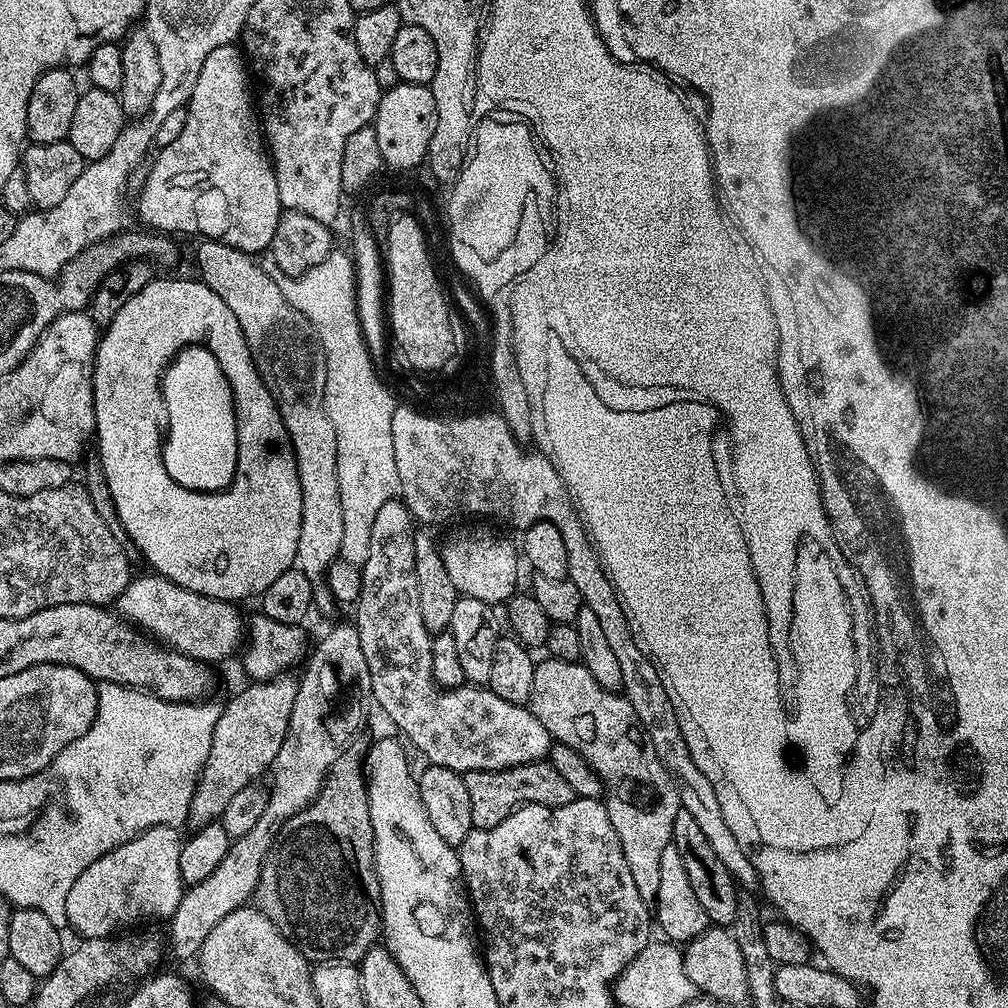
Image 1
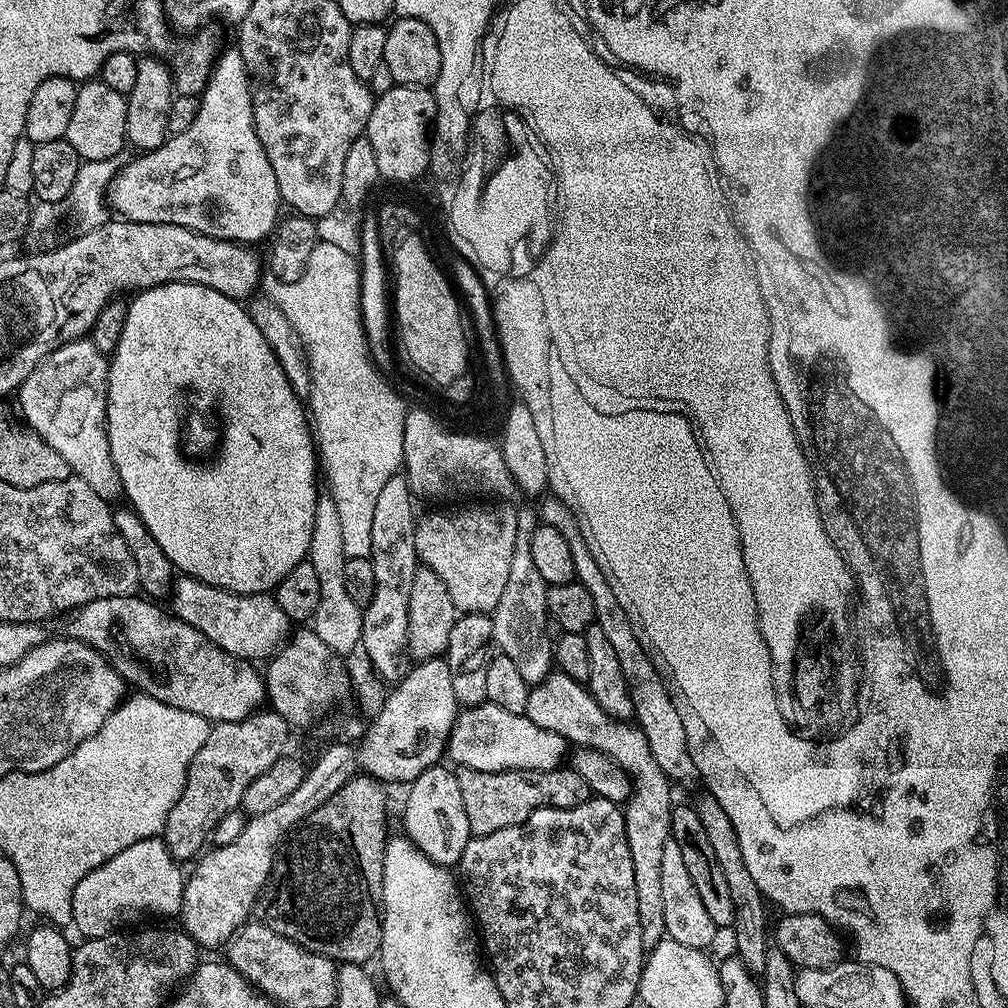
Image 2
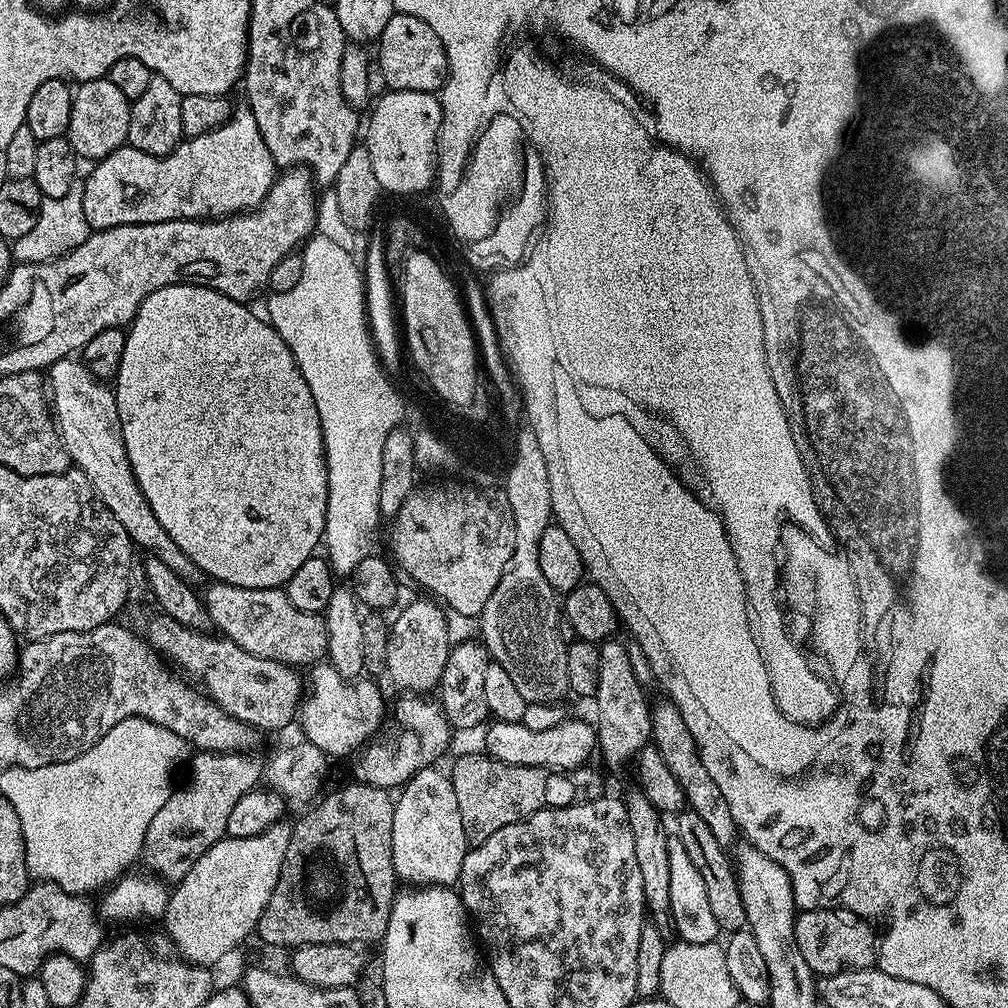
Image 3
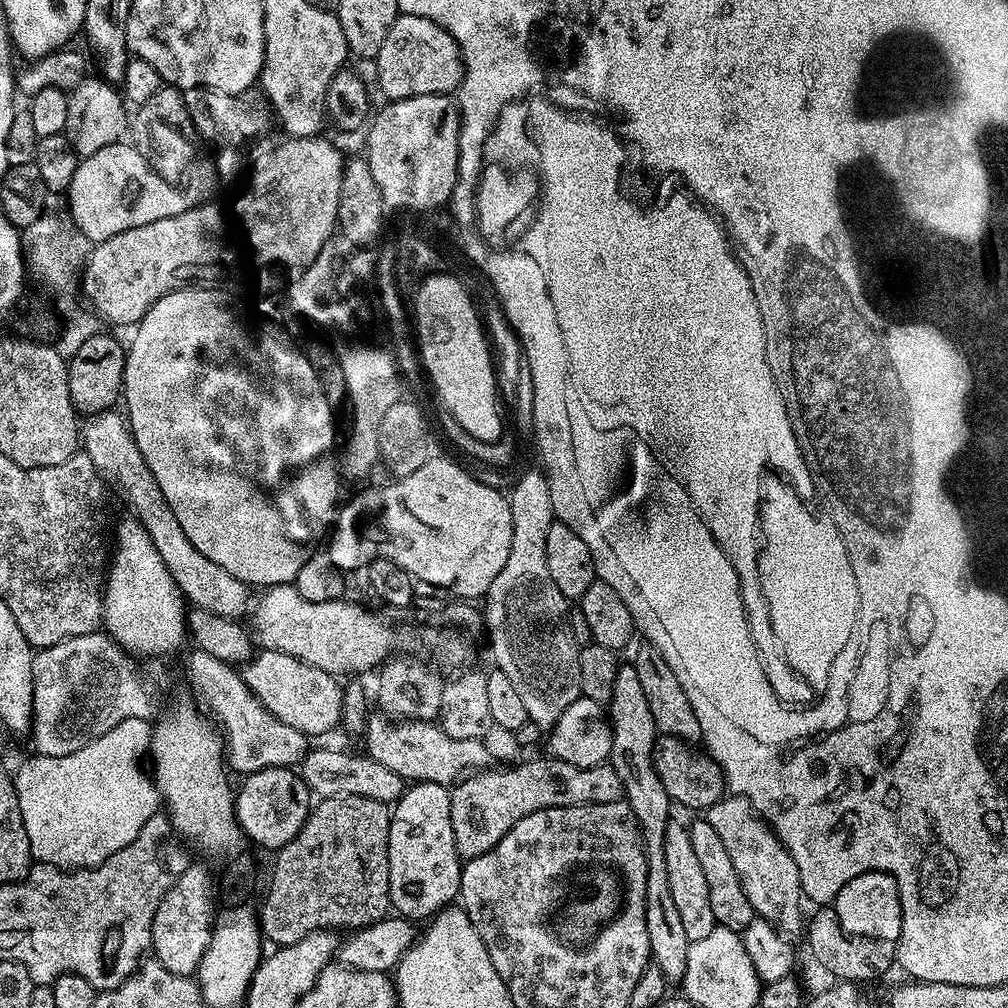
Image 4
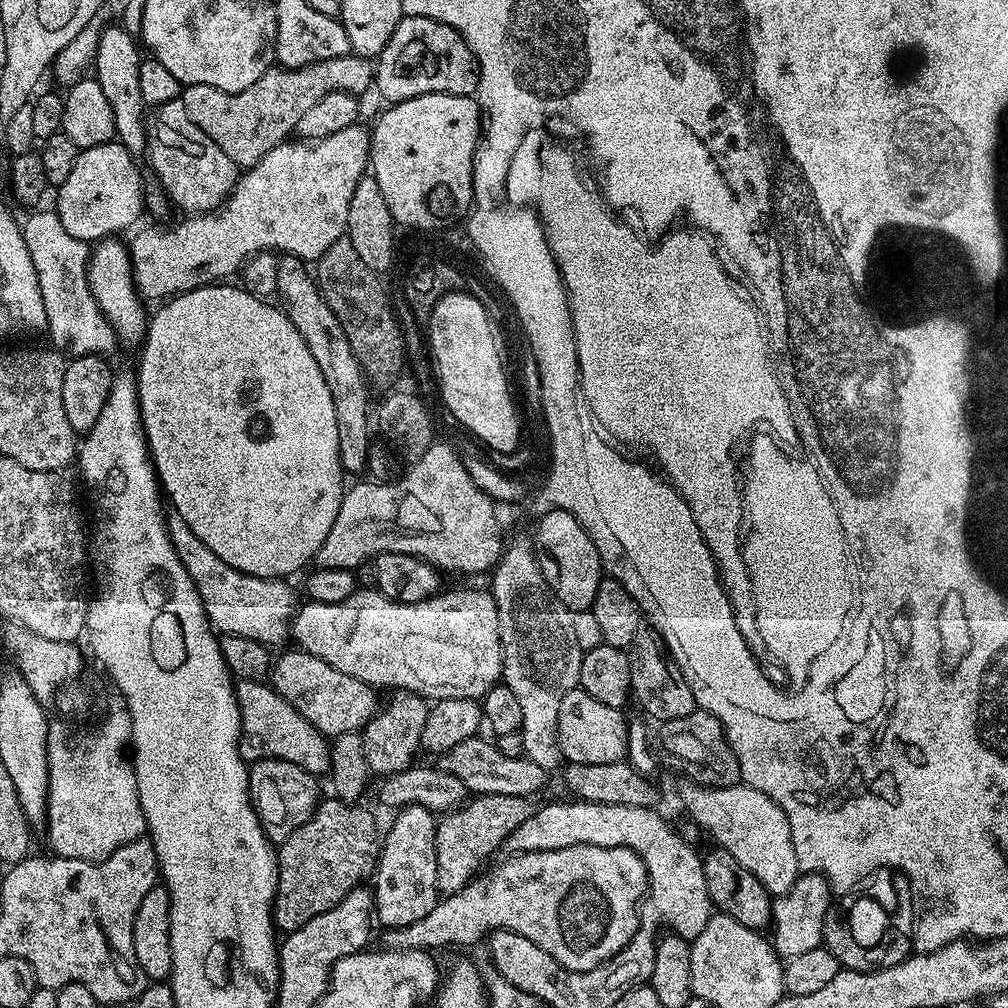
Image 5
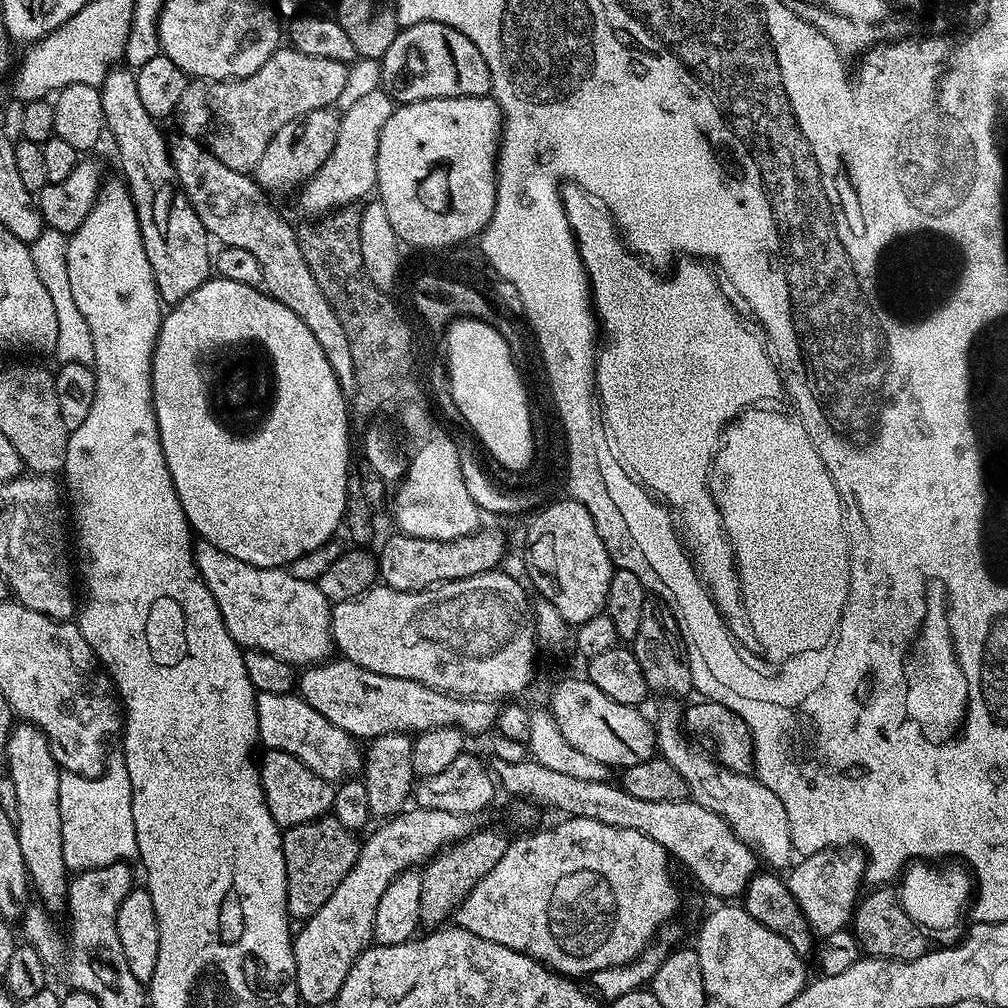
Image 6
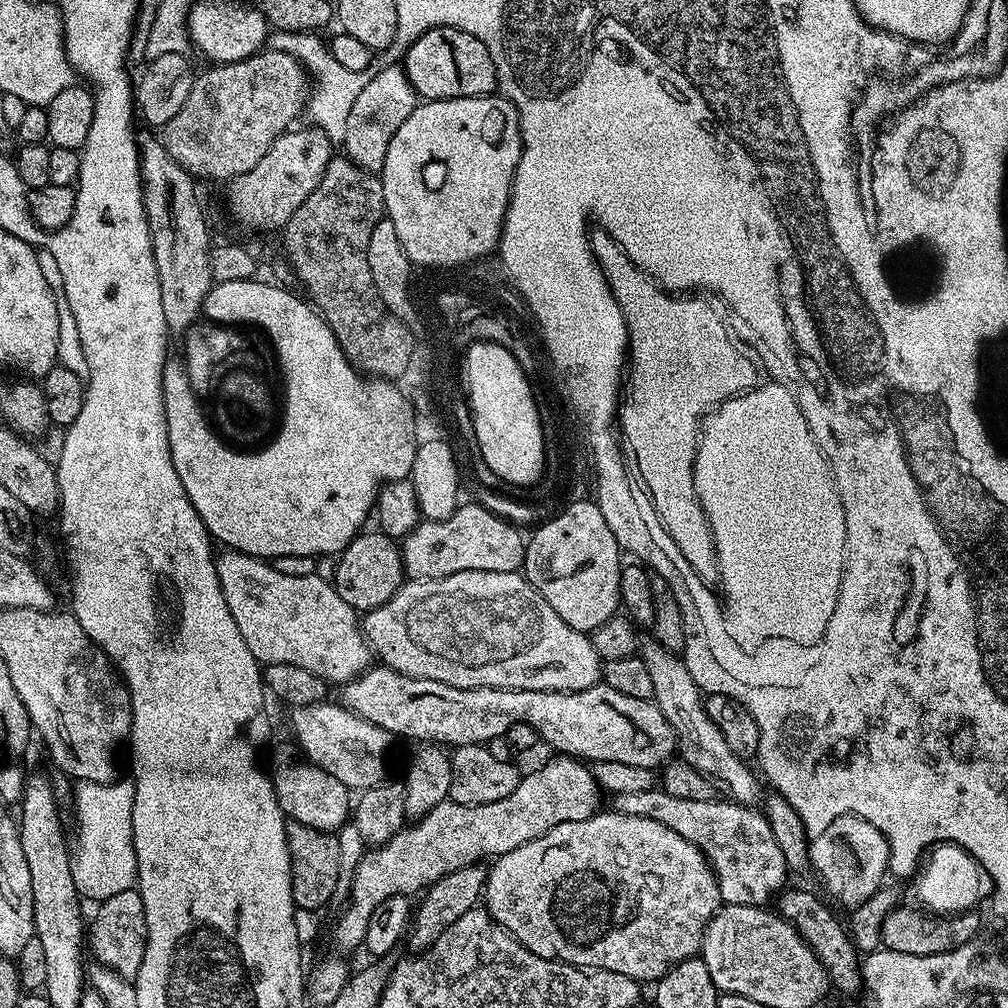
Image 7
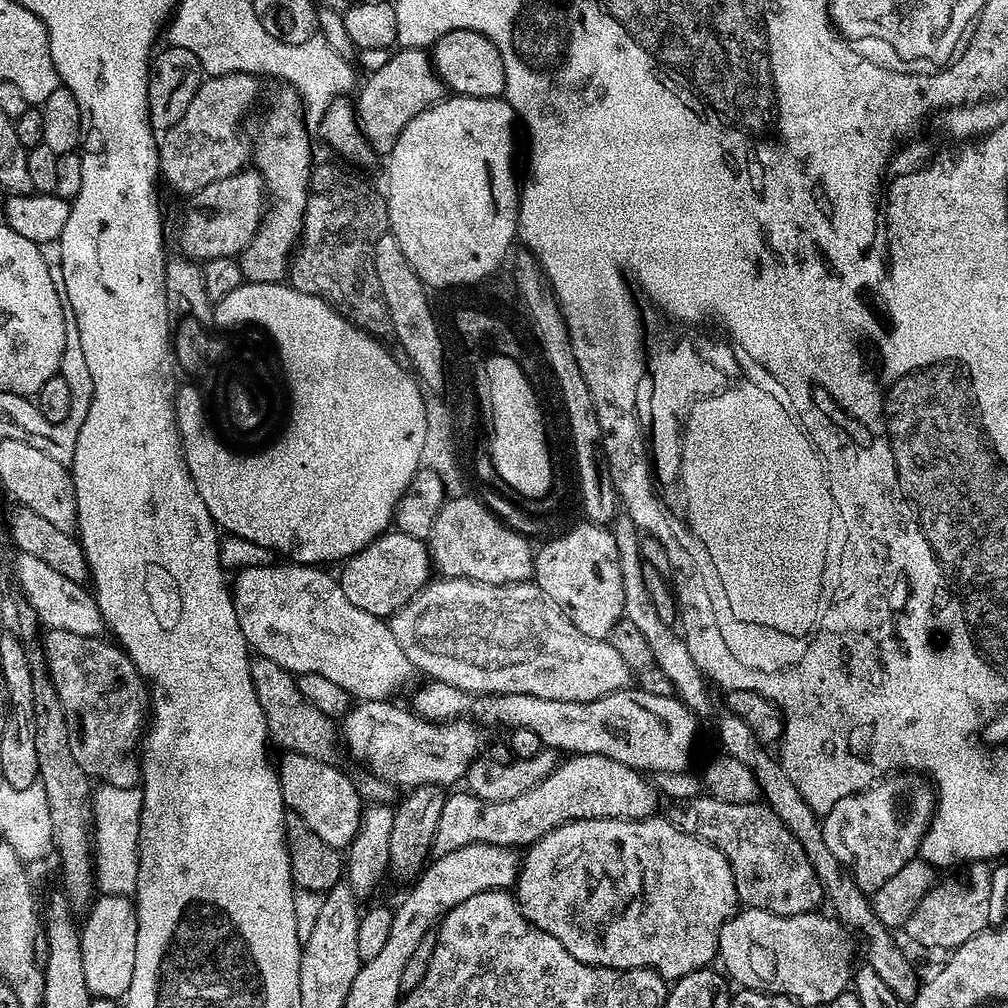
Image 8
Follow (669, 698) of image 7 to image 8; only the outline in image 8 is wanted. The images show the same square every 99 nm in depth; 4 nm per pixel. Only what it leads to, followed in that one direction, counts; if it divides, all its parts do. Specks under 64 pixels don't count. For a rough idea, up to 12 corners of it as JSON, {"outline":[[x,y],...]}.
{"outline":[[626,514],[611,533],[622,570],[623,619],[653,665],[697,717],[706,677],[681,633],[658,618],[642,578],[641,533]]}

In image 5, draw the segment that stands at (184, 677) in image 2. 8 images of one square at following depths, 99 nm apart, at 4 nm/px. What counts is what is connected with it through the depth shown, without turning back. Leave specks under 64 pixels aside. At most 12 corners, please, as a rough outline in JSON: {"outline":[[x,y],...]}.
{"outline":[[309,652],[270,684],[326,738],[361,731],[377,689]]}

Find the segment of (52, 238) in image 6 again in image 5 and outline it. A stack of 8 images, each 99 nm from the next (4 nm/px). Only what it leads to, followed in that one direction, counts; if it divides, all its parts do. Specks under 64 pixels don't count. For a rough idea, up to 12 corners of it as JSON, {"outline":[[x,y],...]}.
{"outline":[[54,210],[22,231],[51,347],[111,357],[118,337],[86,269],[89,241]]}

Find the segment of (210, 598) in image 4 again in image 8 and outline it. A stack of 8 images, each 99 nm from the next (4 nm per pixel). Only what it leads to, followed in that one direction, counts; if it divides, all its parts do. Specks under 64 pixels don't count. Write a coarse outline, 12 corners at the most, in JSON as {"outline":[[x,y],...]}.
{"outline":[[320,566],[230,584],[256,656],[386,700],[414,676]]}

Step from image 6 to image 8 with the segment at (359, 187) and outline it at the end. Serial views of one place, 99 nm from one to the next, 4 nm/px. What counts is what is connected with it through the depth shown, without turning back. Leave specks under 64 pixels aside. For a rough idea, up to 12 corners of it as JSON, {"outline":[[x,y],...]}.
{"outline":[[420,46],[393,51],[355,97],[373,153],[391,152],[446,85]]}

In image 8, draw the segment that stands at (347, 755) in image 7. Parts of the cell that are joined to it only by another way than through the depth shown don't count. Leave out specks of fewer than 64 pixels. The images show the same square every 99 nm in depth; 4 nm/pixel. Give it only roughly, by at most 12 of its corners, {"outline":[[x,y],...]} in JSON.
{"outline":[[366,700],[342,744],[400,790],[459,785],[477,725]]}

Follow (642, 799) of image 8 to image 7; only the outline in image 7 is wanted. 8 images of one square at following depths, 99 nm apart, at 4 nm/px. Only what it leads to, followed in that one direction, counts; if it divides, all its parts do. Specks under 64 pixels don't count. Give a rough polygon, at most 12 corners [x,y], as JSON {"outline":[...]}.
{"outline":[[556,754],[506,798],[446,799],[365,851],[333,942],[377,906],[601,811],[591,767]]}

